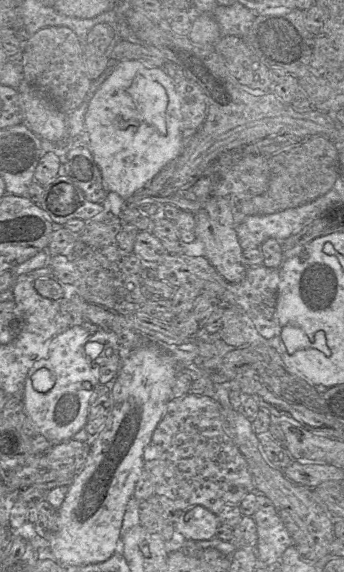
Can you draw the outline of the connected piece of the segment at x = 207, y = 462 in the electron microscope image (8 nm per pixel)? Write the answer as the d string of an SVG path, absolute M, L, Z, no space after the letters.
M189 393L181 398L171 398L144 456L144 469L151 476L155 494L172 500L179 510L200 505L218 515L226 505L239 505L246 494L255 491L247 461L227 433L223 408L209 396Z

